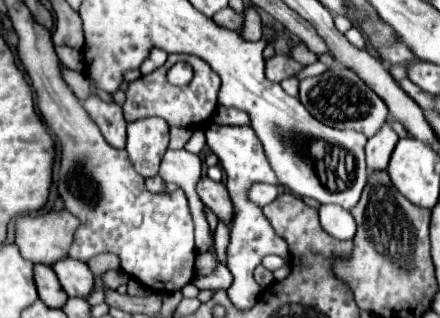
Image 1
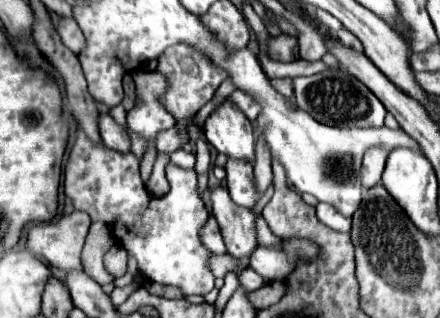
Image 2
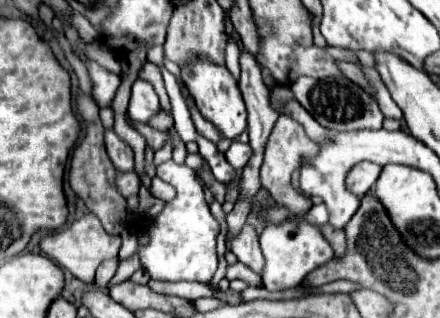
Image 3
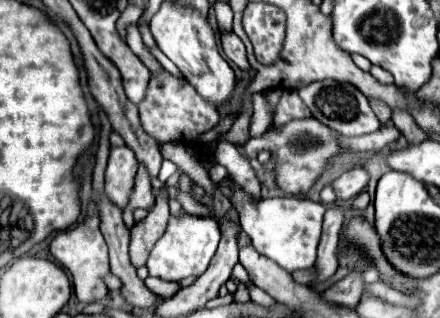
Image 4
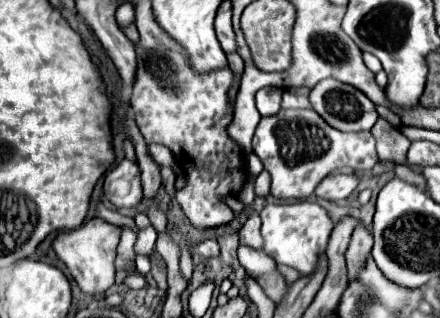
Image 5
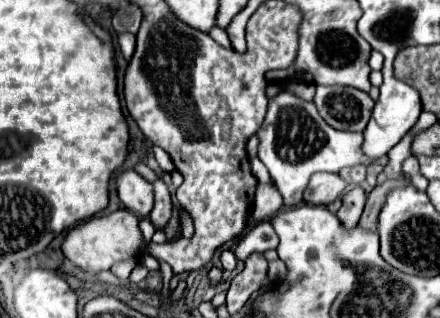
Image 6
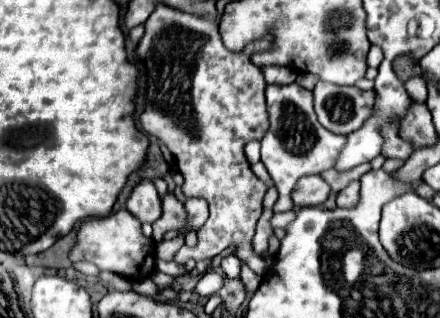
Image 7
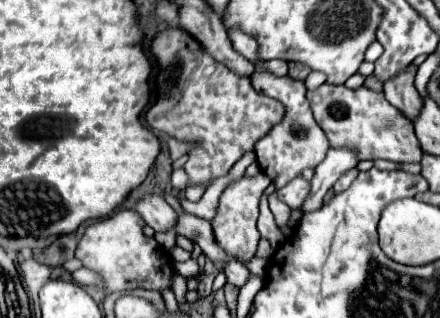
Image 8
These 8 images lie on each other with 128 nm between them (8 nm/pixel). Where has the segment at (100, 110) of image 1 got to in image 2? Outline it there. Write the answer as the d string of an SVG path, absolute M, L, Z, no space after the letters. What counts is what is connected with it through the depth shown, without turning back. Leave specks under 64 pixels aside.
M110 114L100 116L100 136L102 136L102 142L110 150L116 150L122 154L130 152L130 138L128 138L126 130L120 124L116 124Z

